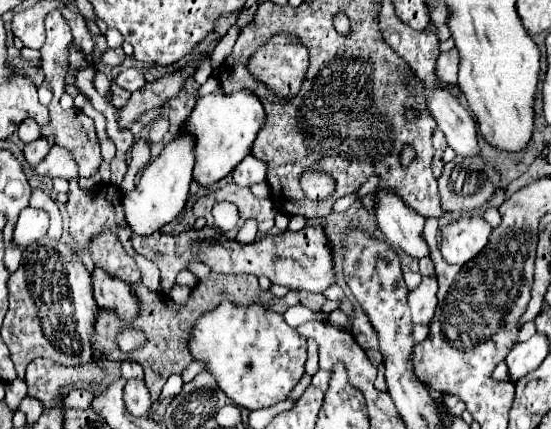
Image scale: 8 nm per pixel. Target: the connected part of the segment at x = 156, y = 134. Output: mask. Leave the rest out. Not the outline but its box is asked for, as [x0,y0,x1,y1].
[149,117,169,143]

